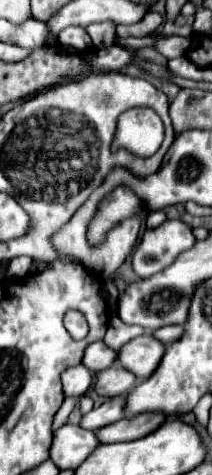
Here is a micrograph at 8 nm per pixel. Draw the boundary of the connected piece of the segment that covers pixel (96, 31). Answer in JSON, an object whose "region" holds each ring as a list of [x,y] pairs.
{"region":[[[113,20],[89,24],[85,30],[91,36],[93,46],[113,46],[115,44],[115,24],[113,24]]]}

